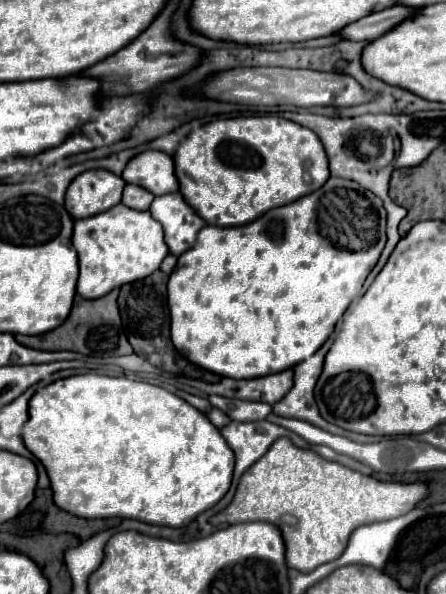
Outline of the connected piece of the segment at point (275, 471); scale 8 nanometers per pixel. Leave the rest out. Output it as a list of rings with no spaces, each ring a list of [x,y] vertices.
[[[280,437],[260,461],[242,473],[232,503],[214,515],[210,523],[274,523],[286,543],[288,567],[306,573],[340,557],[356,527],[400,517],[422,501],[426,493],[428,487],[424,483],[384,483],[340,463],[326,461],[314,451],[298,449],[290,439]]]

